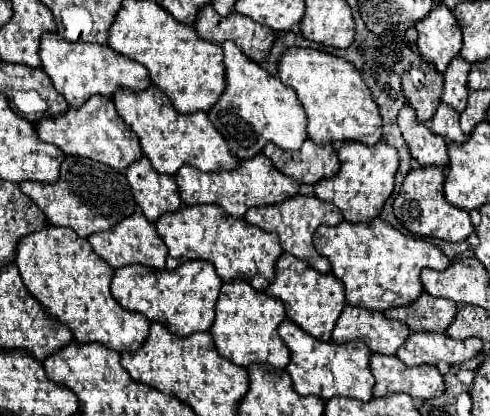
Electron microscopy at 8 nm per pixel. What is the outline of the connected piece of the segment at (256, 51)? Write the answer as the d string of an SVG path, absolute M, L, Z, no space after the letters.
M212 5L202 9L194 29L196 33L200 33L200 37L208 37L208 41L216 45L234 41L242 49L242 53L256 63L262 63L268 57L276 41L276 35L270 27L258 25L250 17L242 17L236 11L228 17L220 17L216 11L212 13Z

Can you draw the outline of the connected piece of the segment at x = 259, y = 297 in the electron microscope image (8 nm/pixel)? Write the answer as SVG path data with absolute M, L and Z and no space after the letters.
M246 281L224 283L218 303L216 303L216 321L210 329L214 343L222 357L228 357L238 367L250 367L252 363L268 363L276 369L284 369L290 361L290 351L284 341L278 337L278 325L286 319L282 301L268 297L264 291L254 291Z

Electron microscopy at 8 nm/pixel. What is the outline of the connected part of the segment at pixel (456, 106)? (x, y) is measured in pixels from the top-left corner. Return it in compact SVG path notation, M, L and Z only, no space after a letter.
M460 55L448 65L444 73L444 93L442 93L442 103L452 107L454 111L462 113L466 109L466 99L468 99L468 89L466 89L466 79L468 79L470 63L464 61Z

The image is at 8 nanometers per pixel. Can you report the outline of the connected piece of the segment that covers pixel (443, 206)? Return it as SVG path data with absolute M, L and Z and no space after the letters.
M420 167L406 175L398 197L394 199L394 215L396 219L418 237L436 237L452 243L460 243L468 239L474 231L470 215L464 209L450 205L444 199L444 171L440 167Z

